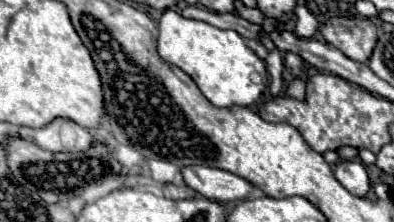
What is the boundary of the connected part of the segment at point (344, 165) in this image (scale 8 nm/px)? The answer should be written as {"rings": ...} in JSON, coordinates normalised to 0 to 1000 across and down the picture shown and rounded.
{"rings":[[[871,721],[850,748],[850,802],[901,883],[926,883],[942,856],[926,748],[911,721]]]}

